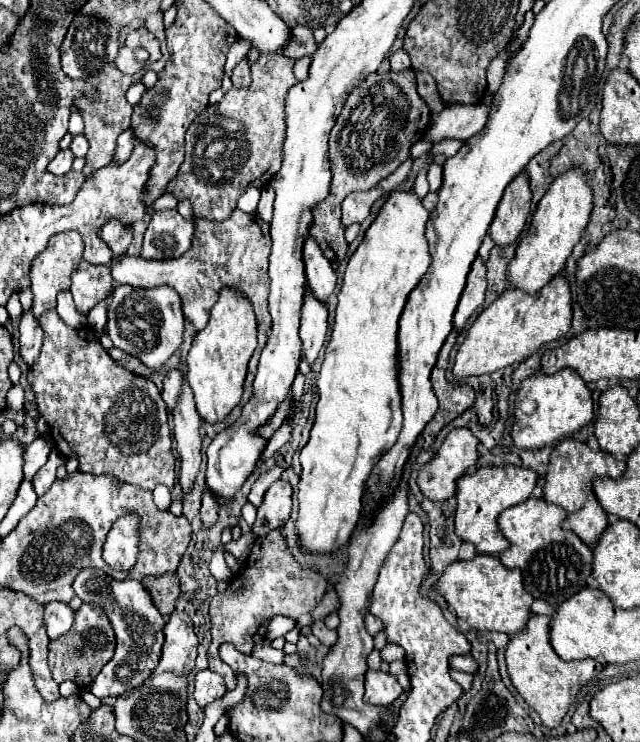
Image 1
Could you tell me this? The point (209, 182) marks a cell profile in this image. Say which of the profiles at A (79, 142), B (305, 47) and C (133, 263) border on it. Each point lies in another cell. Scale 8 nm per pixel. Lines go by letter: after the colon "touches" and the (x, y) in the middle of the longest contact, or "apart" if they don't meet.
A: apart
B: touches (286, 56)
C: touches (215, 220)

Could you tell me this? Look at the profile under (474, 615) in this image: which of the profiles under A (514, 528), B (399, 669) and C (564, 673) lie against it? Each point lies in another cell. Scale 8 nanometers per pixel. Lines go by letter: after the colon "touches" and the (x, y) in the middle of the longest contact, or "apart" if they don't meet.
A: touches (520, 574)
B: apart
C: touches (522, 627)

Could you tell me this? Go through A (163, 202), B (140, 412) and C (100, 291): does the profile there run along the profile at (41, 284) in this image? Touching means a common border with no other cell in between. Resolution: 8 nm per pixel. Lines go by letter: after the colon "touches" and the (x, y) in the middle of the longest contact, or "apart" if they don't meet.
A: apart
B: touches (44, 312)
C: touches (71, 272)

